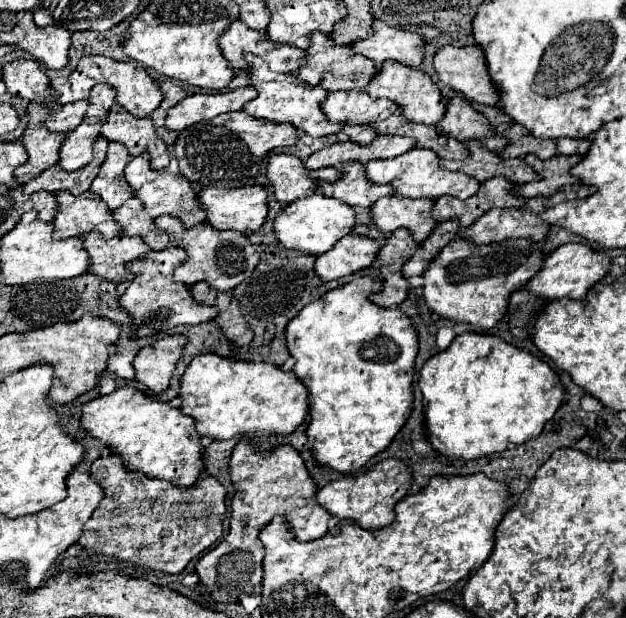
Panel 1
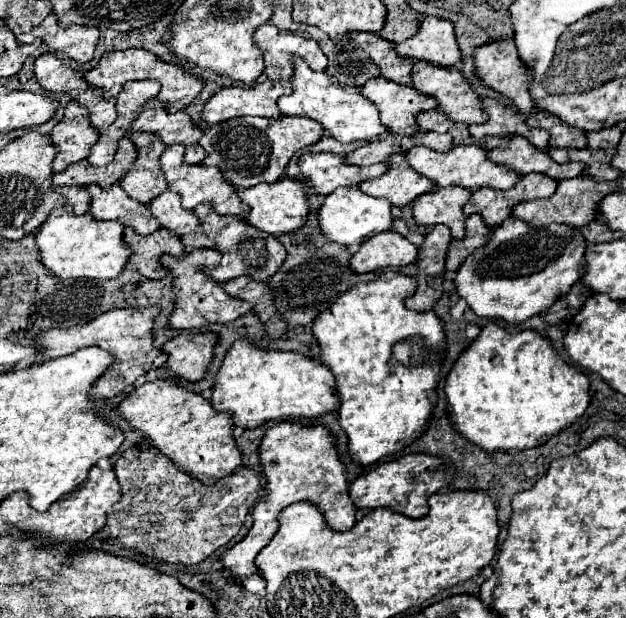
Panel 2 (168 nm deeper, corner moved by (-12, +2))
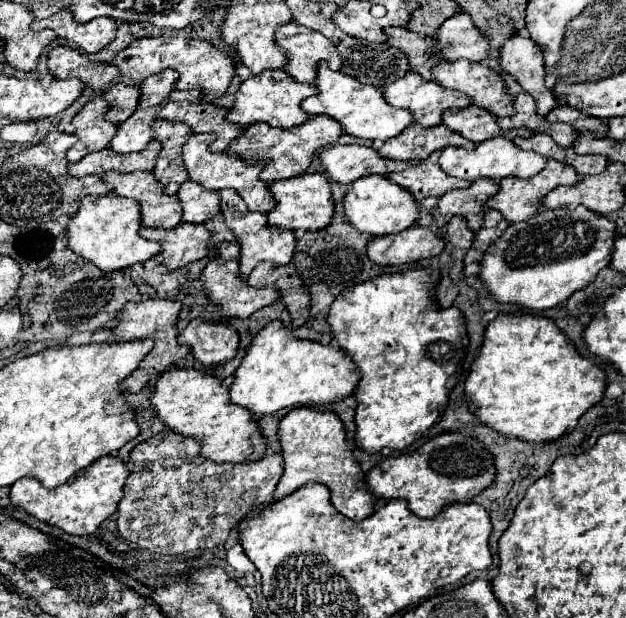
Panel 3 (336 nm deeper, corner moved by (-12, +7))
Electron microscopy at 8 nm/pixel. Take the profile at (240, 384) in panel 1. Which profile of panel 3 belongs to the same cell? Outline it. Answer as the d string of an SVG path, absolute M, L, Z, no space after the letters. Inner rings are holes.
M276 320L276 322L270 322L264 330L260 330L258 336L252 340L240 368L234 374L234 382L230 386L230 396L232 396L234 404L252 410L256 416L264 416L264 414L272 414L282 408L298 406L298 404L322 406L322 404L338 402L338 400L354 394L358 382L360 382L360 372L358 372L356 364L350 360L350 356L340 346L336 346L336 344L322 346L320 342L294 338L284 328L284 324Z

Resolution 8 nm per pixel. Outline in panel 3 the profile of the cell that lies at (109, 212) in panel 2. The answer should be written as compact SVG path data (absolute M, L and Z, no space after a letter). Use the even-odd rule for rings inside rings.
M108 172L104 182L114 186L114 194L140 200L142 224L156 228L176 228L182 222L182 206L176 196L166 194L152 172Z

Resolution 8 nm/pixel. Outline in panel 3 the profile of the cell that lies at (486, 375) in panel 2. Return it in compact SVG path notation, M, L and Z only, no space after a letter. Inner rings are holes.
M498 314L486 328L486 338L478 358L466 380L466 396L474 414L482 424L494 428L506 436L520 436L520 440L548 442L566 432L572 432L580 416L594 404L598 404L606 390L606 372L578 354L572 340L568 340L554 320L544 316L512 316Z

